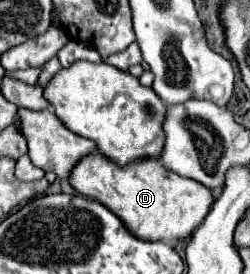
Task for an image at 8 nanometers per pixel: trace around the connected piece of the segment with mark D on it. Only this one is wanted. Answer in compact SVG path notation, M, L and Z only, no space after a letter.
M101 153L87 155L71 171L69 183L81 195L91 197L109 207L125 227L143 241L177 241L189 239L191 233L203 223L211 209L211 191L187 177L165 169L159 159L139 159L119 167Z

